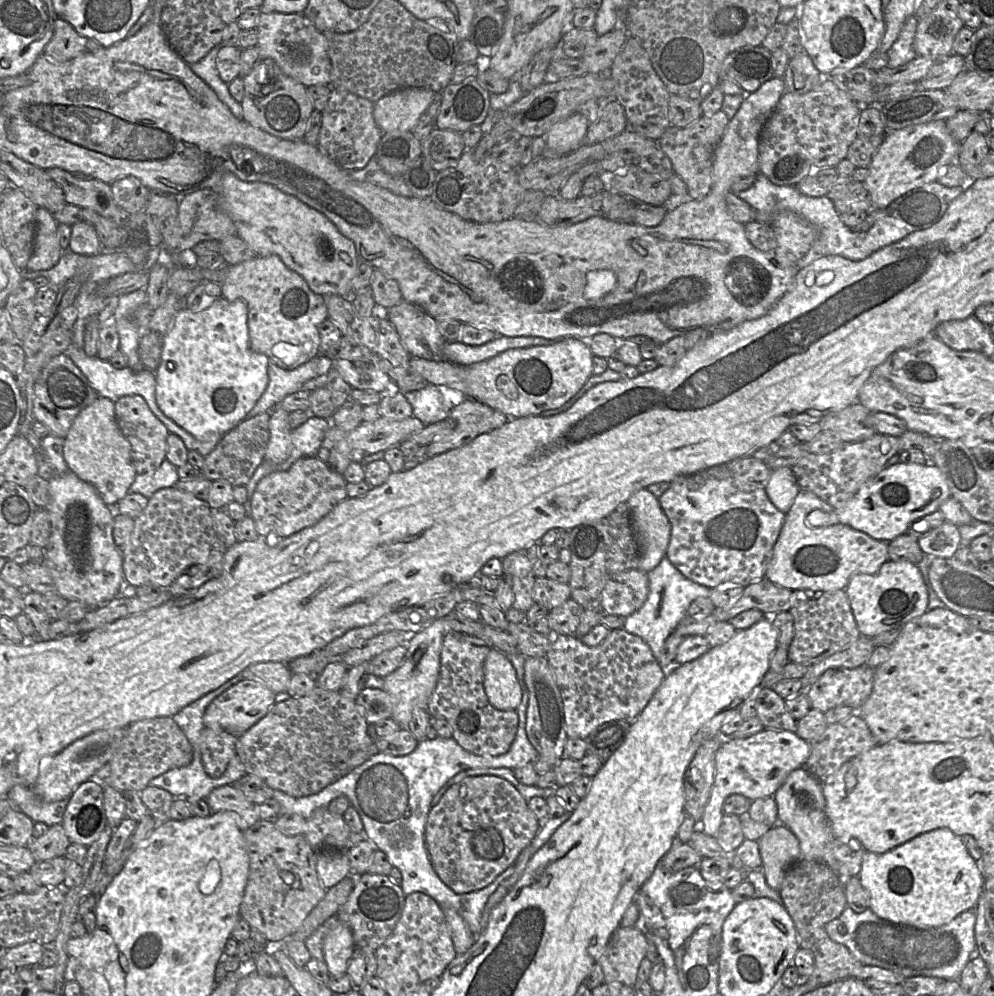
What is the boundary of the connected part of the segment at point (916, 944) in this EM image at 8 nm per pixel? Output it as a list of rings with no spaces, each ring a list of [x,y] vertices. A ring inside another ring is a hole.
[[[846,906],[838,918],[826,924],[825,929],[833,941],[844,945],[864,965],[891,970],[904,978],[926,976],[958,980],[967,963],[978,956],[975,941],[975,922],[976,914],[968,910],[942,926],[917,928],[882,919],[870,908],[861,913],[856,913]]]

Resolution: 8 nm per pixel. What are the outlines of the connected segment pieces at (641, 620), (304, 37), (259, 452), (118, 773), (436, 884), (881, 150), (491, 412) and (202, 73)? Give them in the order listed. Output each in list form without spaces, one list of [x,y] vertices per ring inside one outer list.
[[[666,556],[647,575],[648,597],[639,610],[624,619],[623,629],[642,638],[659,663],[666,639],[687,615],[689,605],[699,597],[709,597],[711,589],[686,578]]]
[[[261,13],[256,28],[260,54],[263,58],[274,60],[284,74],[306,87],[330,84],[331,62],[326,50],[326,39],[303,13]]]
[[[270,412],[240,422],[226,433],[204,460],[203,475],[211,481],[226,480],[233,486],[246,486],[265,458],[269,442]]]
[[[172,717],[144,719],[130,724],[125,736],[109,762],[110,776],[103,782],[120,792],[141,792],[149,782],[167,771],[187,766],[193,759],[193,747]]]
[[[526,686],[521,687],[523,690],[522,699],[519,706],[515,710],[519,718],[518,730],[510,749],[502,755],[479,756],[472,754],[463,749],[453,737],[442,738],[438,736],[431,740],[426,738],[422,741],[419,741],[416,749],[408,755],[393,756],[379,751],[368,760],[366,760],[363,764],[354,768],[346,776],[328,785],[317,794],[304,797],[292,797],[282,791],[274,790],[273,798],[280,804],[281,814],[295,813],[299,814],[307,820],[316,808],[327,807],[333,799],[339,796],[347,797],[350,805],[353,806],[360,815],[364,827],[363,834],[365,838],[368,839],[376,849],[383,851],[387,855],[392,866],[400,870],[402,875],[402,882],[400,887],[404,895],[407,896],[412,892],[422,892],[432,897],[441,908],[450,907],[454,909],[468,924],[473,934],[480,933],[482,931],[481,920],[483,911],[488,898],[493,892],[495,892],[495,890],[504,880],[506,880],[514,873],[514,865],[509,866],[485,888],[464,894],[457,894],[447,885],[445,885],[445,883],[439,878],[432,867],[425,846],[425,825],[429,810],[431,809],[431,801],[433,797],[442,797],[447,791],[447,786],[444,785],[447,782],[449,782],[448,784],[451,784],[453,782],[451,778],[459,772],[472,768],[510,768],[515,770],[529,763],[534,763],[534,761],[538,758],[539,753],[529,741],[526,733],[528,690]]]
[[[935,120],[894,131],[887,131],[882,144],[873,155],[868,166],[866,179],[861,182],[869,192],[873,209],[885,208],[908,191],[936,181],[943,167],[957,162],[960,144],[949,133],[945,120]]]
[[[470,397],[455,406],[449,418],[454,422],[453,431],[435,438],[426,446],[429,457],[461,448],[477,436],[500,428],[509,419],[515,419]]]
[[[221,45],[215,46],[204,58],[190,66],[193,72],[215,91],[220,100],[229,107],[234,116],[243,119],[241,103],[231,96],[228,84],[221,79],[217,70],[216,59],[220,48]]]

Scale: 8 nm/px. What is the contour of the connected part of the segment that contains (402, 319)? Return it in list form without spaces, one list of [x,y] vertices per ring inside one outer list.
[[[404,300],[388,308],[387,313],[387,319],[395,327],[402,345],[411,357],[446,360],[442,357],[446,340],[432,316]]]

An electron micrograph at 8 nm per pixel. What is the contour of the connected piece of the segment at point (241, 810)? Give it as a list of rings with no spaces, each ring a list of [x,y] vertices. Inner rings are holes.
[[[234,785],[219,786],[211,791],[206,801],[212,812],[230,812],[235,815],[238,827],[245,831],[259,819],[259,805],[251,802]]]

